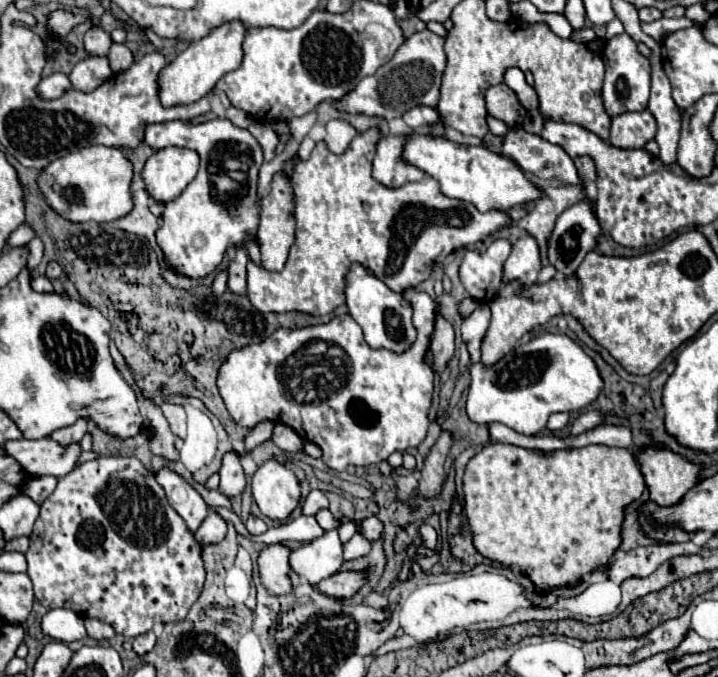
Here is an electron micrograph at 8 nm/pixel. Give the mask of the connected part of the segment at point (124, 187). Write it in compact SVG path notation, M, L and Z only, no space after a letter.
M88 146L84 150L72 152L64 158L58 158L56 162L52 162L46 170L40 172L38 186L40 186L42 194L48 198L48 204L52 206L52 210L58 212L60 216L64 216L66 220L72 220L72 222L94 220L94 222L102 224L102 222L120 220L132 212L132 190L130 190L132 176L134 176L134 166L126 158L124 150L112 148L112 146Z

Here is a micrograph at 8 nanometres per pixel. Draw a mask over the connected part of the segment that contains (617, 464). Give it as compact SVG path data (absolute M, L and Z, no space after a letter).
M488 444L484 446L466 466L464 472L464 502L466 502L466 516L474 534L474 546L476 550L494 560L500 562L504 566L520 566L524 574L528 574L528 578L536 584L538 590L546 590L546 588L554 588L554 586L574 586L580 582L580 578L596 568L606 566L608 558L614 554L614 550L620 544L620 526L622 526L622 514L624 508L628 504L632 504L634 500L638 500L644 492L644 478L638 470L636 458L630 450L626 448L608 448L608 446L586 446L586 448L574 448L574 450L556 450L550 454L538 454L534 450L526 450L526 448L518 448L512 444Z

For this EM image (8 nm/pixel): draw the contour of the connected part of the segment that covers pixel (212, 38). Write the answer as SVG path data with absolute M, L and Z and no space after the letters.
M226 22L224 26L218 26L208 36L204 36L198 42L192 42L184 52L180 52L176 60L160 72L162 104L166 108L176 106L176 104L192 104L200 100L202 96L206 96L224 74L240 66L244 58L244 50L242 50L244 34L248 34L248 28L242 22Z

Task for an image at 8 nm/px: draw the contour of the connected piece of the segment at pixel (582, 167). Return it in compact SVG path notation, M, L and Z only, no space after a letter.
M578 156L578 158L574 158L574 164L576 164L576 168L578 168L584 184L596 180L596 166L594 166L592 158L588 158L588 156Z

